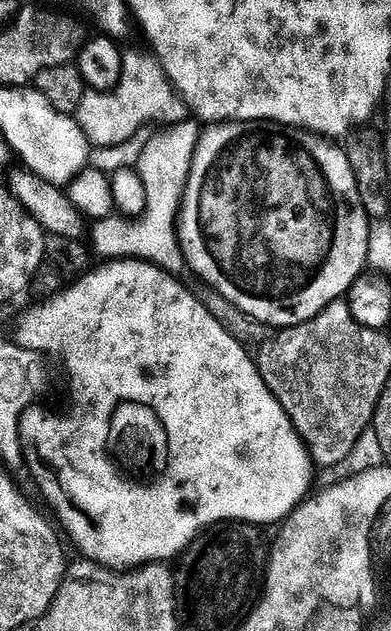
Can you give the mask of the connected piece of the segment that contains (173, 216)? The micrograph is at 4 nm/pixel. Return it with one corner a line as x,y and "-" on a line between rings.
188,120
170,125
163,133
154,133
142,156
136,171
143,182
146,193
147,212
134,233
127,235
127,246
133,248
133,258
137,260
159,260
155,258
184,257
181,236
179,233
179,217
185,200
185,190
189,188
191,170
197,157
199,139
202,135
200,123

